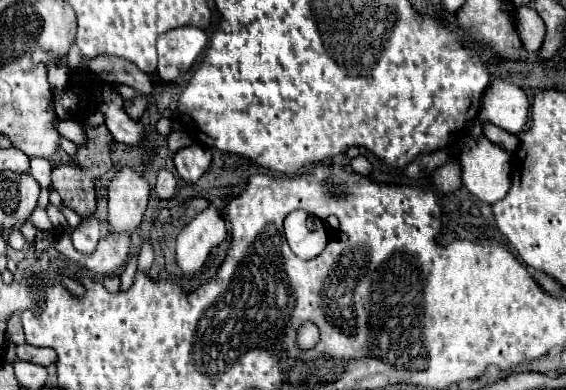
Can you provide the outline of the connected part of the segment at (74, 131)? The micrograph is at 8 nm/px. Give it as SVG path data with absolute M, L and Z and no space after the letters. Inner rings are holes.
M60 119L58 121L58 133L70 141L74 141L78 147L86 145L86 133L84 127L78 121L72 119Z

